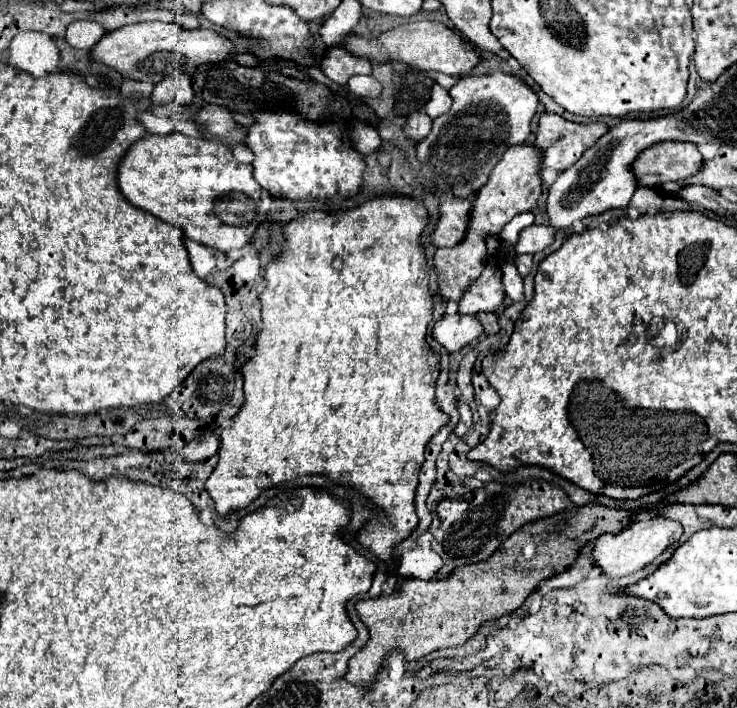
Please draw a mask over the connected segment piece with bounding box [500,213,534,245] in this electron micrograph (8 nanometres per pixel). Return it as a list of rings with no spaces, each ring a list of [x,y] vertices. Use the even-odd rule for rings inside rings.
[[[520,213],[520,215],[516,215],[504,229],[502,229],[502,233],[500,233],[500,237],[506,241],[506,243],[516,243],[518,241],[518,233],[524,229],[524,227],[528,227],[528,225],[532,225],[534,223],[534,215],[532,213]]]

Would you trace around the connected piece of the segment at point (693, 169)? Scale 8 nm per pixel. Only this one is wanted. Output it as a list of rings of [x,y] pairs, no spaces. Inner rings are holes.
[[[664,141],[648,147],[634,163],[634,173],[640,185],[656,187],[668,181],[682,181],[700,173],[704,157],[694,143]],[[646,177],[654,181],[646,181]]]

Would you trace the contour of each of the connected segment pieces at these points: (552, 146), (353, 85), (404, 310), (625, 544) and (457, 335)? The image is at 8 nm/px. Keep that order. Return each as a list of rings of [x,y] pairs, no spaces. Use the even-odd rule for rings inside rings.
[[[544,113],[534,139],[544,155],[542,167],[556,167],[558,171],[564,171],[564,167],[576,163],[606,131],[606,123],[574,123],[556,113]]]
[[[354,75],[348,81],[348,87],[350,87],[350,95],[360,97],[360,99],[378,97],[382,91],[382,85],[372,75]]]
[[[384,193],[384,195],[372,197],[368,203],[362,203],[350,211],[340,211],[332,215],[324,211],[300,213],[296,219],[292,219],[284,227],[282,251],[266,267],[266,289],[260,295],[262,329],[256,337],[256,347],[254,347],[256,353],[242,367],[246,401],[242,409],[238,411],[238,415],[232,419],[234,421],[232,427],[224,429],[220,435],[222,439],[220,451],[218,451],[220,461],[214,467],[210,479],[206,481],[206,489],[210,497],[214,499],[218,513],[224,515],[228,511],[250,505],[266,487],[278,485],[282,481],[294,481],[296,477],[308,475],[308,473],[324,473],[336,483],[358,487],[360,493],[374,499],[374,503],[382,507],[382,511],[386,513],[386,519],[382,523],[372,521],[366,527],[366,531],[360,533],[358,541],[366,549],[370,549],[376,557],[384,559],[386,563],[392,561],[392,549],[398,545],[400,539],[408,537],[408,533],[412,533],[412,529],[418,523],[416,513],[414,513],[414,489],[418,483],[420,465],[424,463],[426,443],[432,439],[432,435],[440,427],[444,427],[450,421],[450,417],[436,405],[436,395],[434,395],[436,379],[440,373],[440,353],[432,351],[430,345],[426,343],[426,331],[428,331],[428,323],[432,321],[432,311],[434,311],[434,297],[430,293],[430,269],[426,265],[426,253],[420,239],[426,225],[428,225],[428,211],[422,201],[408,195],[400,195],[400,193]],[[334,257],[342,259],[340,271],[332,269]]]
[[[644,517],[640,521],[634,521],[628,529],[624,529],[624,533],[598,537],[594,541],[592,557],[594,557],[594,563],[600,565],[608,577],[624,577],[642,569],[650,561],[654,561],[668,545],[678,541],[682,533],[684,529],[678,521],[672,521],[666,517]]]
[[[444,315],[434,323],[432,337],[444,345],[450,353],[460,351],[464,345],[472,343],[482,335],[482,323],[476,315]]]

